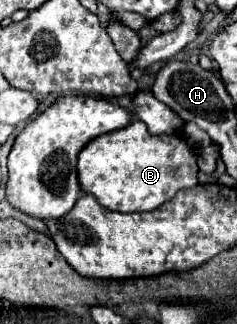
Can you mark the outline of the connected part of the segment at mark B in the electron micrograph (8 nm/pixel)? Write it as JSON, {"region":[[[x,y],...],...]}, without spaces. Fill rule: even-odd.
{"region":[[[141,120],[129,122],[125,128],[107,132],[91,140],[79,154],[79,182],[83,192],[91,192],[101,206],[117,212],[149,212],[159,208],[163,202],[171,200],[181,188],[197,186],[197,156],[199,150],[189,146],[181,136],[153,136]]]}

